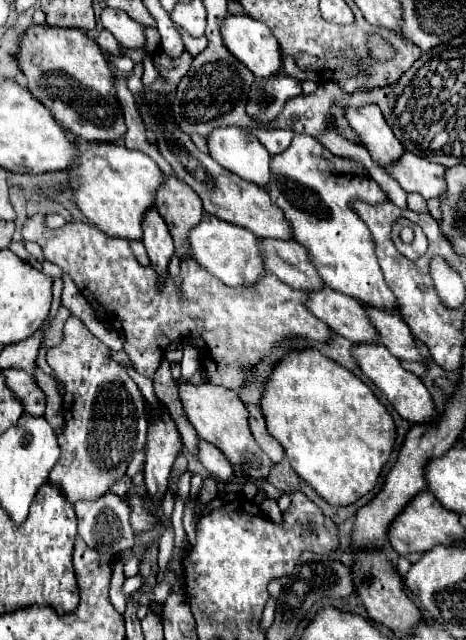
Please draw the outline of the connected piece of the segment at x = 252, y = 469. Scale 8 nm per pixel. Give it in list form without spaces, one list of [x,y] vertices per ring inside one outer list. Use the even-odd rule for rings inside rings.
[[[177,382],[177,390],[179,390],[179,398],[183,404],[183,410],[187,414],[187,420],[193,424],[193,428],[197,430],[199,438],[203,438],[205,442],[217,446],[235,468],[245,470],[251,480],[261,482],[267,478],[269,468],[271,468],[271,460],[265,452],[259,450],[259,446],[255,444],[249,424],[247,424],[247,408],[241,402],[239,394],[235,390],[229,390],[225,386],[215,386],[215,384],[181,384]]]

